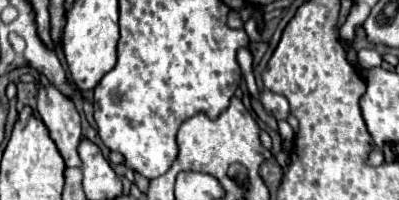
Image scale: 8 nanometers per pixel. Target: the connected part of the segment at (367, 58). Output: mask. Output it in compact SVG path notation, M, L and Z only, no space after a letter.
M361 49L361 51L357 51L357 59L359 59L359 65L363 69L371 69L371 67L377 67L377 65L383 63L381 55L375 49Z

